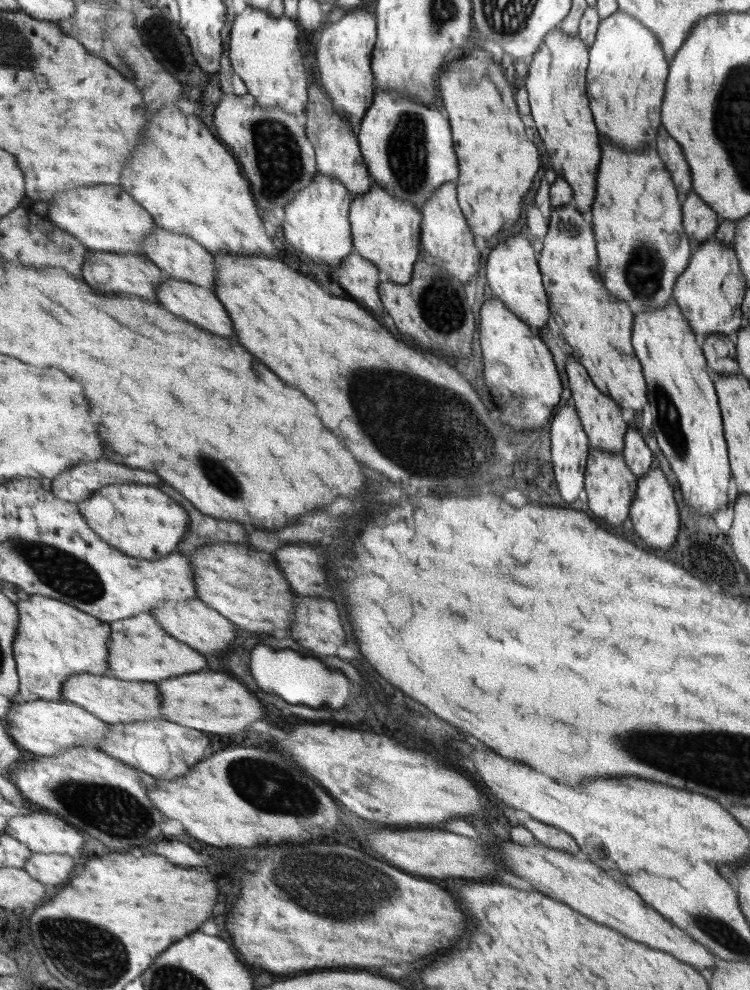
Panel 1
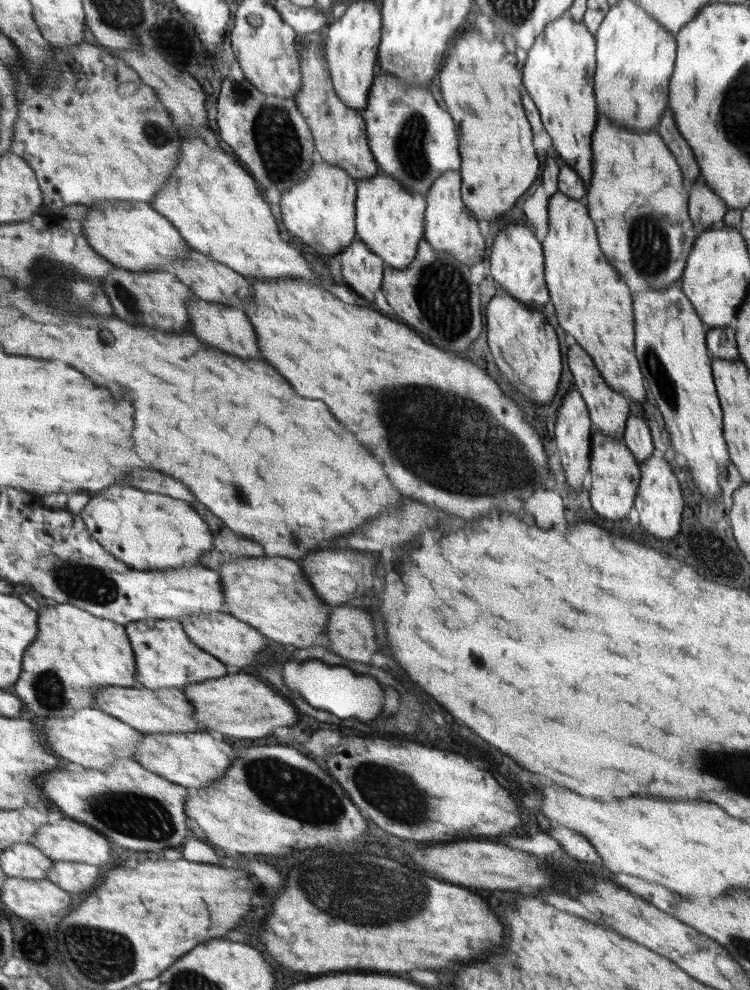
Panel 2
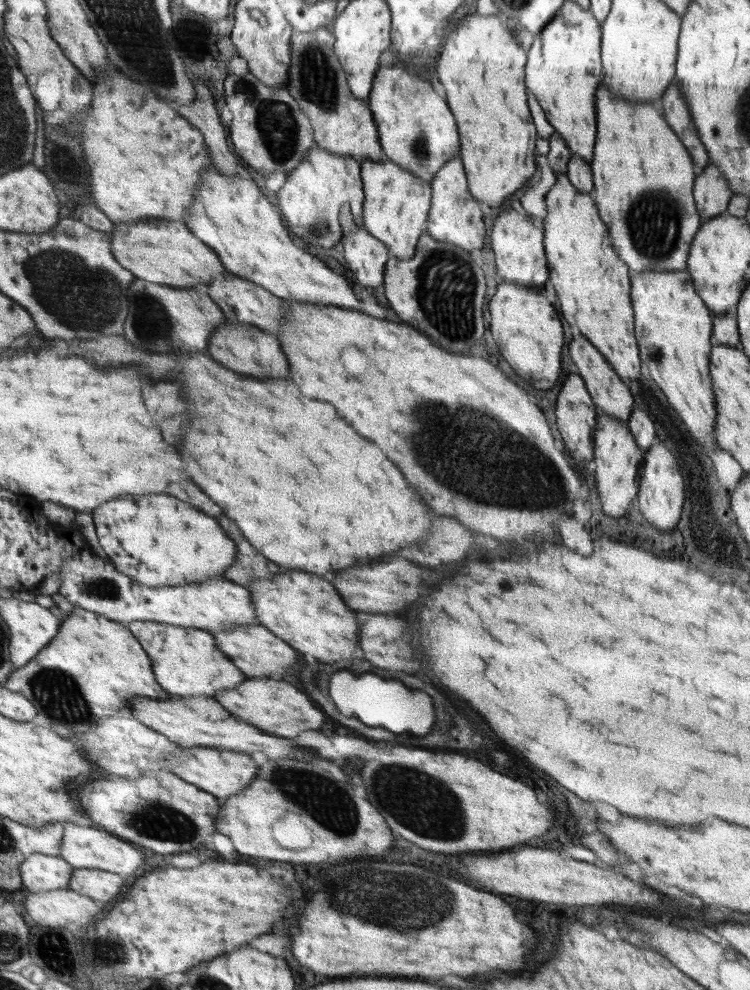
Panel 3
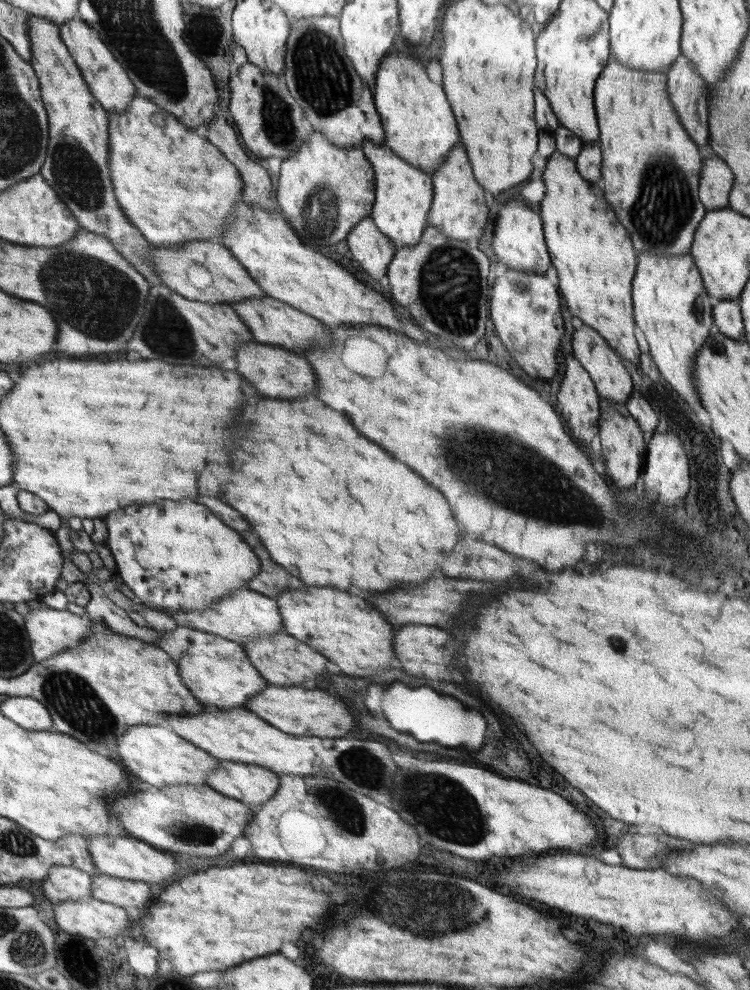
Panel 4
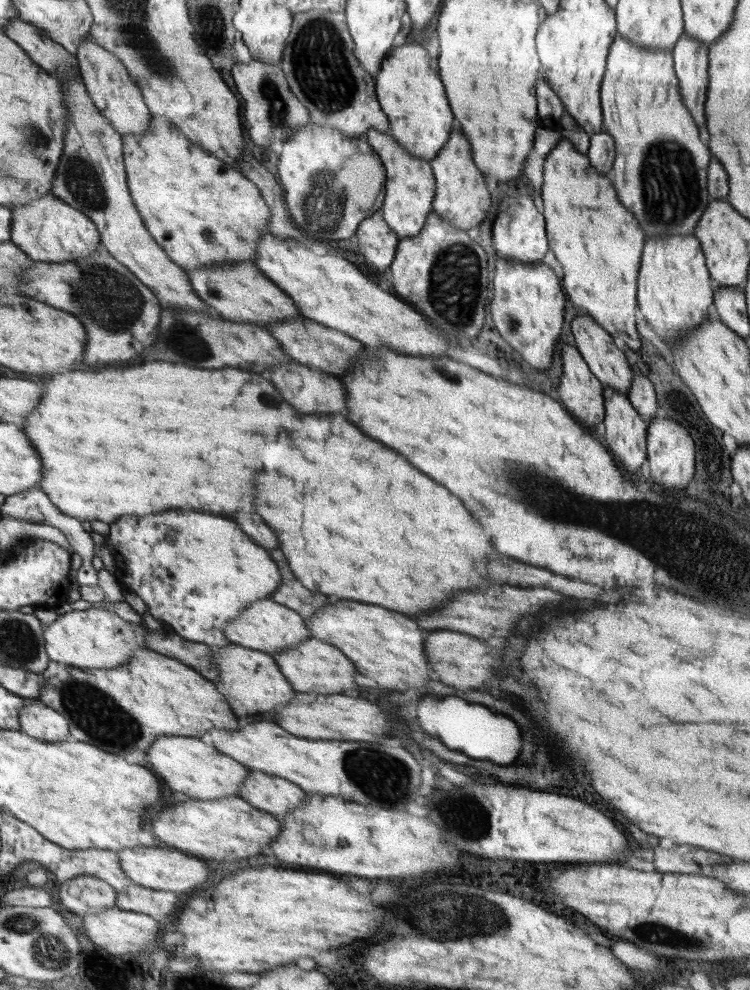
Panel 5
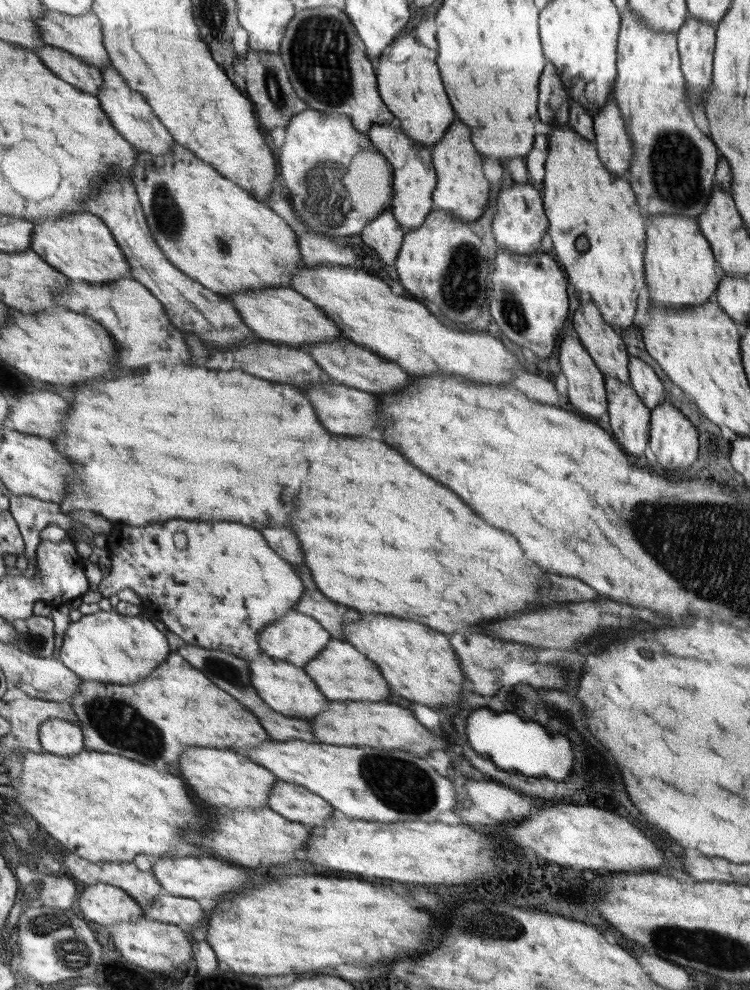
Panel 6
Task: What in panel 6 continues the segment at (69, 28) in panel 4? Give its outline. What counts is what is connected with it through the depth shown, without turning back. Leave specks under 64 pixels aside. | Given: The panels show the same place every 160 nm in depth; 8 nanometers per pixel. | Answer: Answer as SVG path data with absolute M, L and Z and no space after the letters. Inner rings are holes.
M113 65L100 66L100 72L103 80L102 87L98 91L98 102L102 103L102 110L105 110L106 116L113 122L118 132L139 152L150 153L154 156L168 155L176 140L164 123L157 118L148 100L134 91L133 87L128 87L125 78Z

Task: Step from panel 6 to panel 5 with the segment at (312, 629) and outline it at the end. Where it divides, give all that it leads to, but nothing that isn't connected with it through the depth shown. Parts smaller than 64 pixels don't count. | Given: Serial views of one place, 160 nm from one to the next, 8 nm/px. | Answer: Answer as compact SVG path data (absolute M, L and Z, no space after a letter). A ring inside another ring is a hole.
M269 599L253 602L237 618L224 625L224 634L232 644L272 655L310 640L310 630L306 625L305 618L302 618L301 614Z

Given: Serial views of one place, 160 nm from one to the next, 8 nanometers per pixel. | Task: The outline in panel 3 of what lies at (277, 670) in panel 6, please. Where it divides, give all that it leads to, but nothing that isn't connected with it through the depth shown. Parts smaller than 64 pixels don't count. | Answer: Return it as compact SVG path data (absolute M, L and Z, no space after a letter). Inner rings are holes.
M132 621L128 628L142 642L153 662L155 677L170 695L212 697L247 680L208 631L154 621Z

